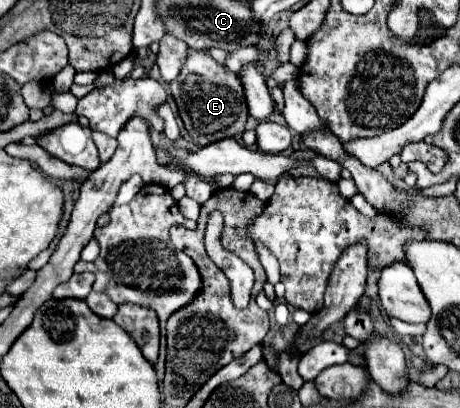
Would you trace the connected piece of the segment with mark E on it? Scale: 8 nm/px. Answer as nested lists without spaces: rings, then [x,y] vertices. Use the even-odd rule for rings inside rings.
[[[189,51],[189,59],[179,77],[171,81],[171,95],[177,101],[185,129],[201,147],[225,137],[237,137],[245,131],[249,107],[245,103],[241,79],[237,73],[215,63],[205,51]]]

